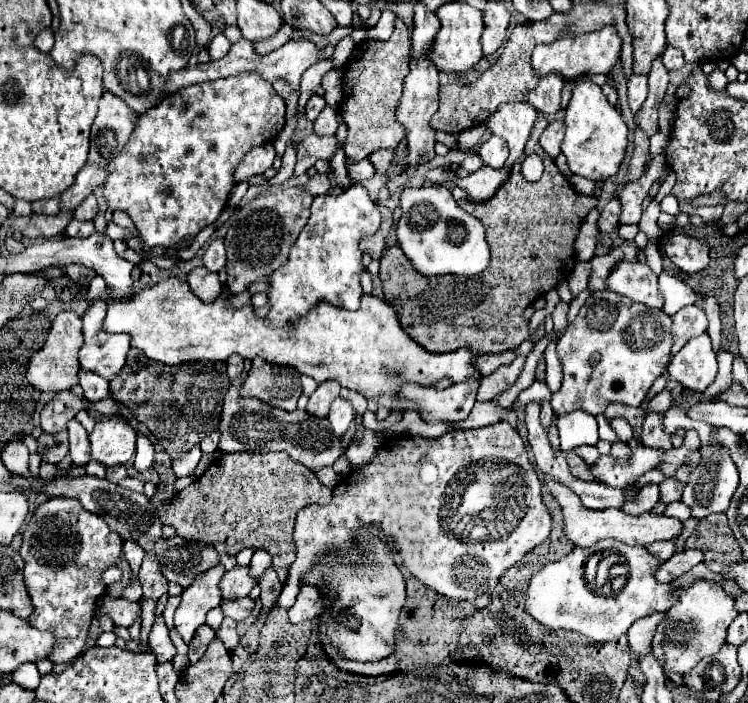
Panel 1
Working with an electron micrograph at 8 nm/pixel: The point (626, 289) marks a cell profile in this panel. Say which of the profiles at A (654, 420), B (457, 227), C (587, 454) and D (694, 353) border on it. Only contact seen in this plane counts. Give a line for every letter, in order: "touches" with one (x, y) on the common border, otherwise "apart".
A: apart
B: apart
C: apart
D: apart

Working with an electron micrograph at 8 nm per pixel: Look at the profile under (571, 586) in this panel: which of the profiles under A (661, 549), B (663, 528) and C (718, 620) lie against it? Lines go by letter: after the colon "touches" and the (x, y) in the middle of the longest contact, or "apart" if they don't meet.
A: touches (652, 555)
B: touches (613, 539)
C: touches (674, 600)

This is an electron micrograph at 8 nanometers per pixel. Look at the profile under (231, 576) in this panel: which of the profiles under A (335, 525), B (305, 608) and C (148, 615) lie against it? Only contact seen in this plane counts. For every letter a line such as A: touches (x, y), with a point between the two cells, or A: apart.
A: apart
B: apart
C: apart

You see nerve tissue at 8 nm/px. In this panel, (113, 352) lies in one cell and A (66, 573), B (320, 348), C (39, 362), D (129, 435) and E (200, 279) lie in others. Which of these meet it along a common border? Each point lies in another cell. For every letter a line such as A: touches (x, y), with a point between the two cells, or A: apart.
A: apart
B: touches (113, 332)
C: touches (82, 345)
D: apart
E: apart

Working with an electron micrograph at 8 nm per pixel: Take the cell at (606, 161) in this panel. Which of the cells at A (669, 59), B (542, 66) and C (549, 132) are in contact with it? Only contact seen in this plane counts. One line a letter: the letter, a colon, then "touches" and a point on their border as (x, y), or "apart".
A: apart
B: touches (580, 77)
C: touches (563, 134)

